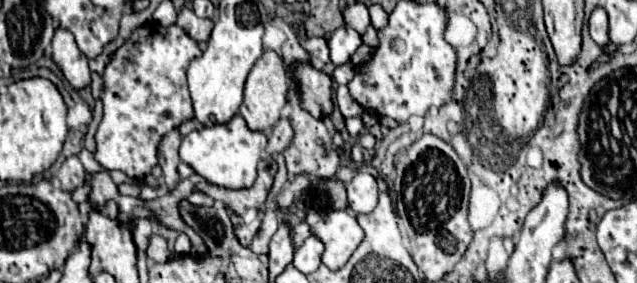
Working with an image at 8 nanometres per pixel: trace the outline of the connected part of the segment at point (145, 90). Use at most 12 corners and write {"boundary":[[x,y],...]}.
{"boundary":[[145,24],[91,92],[95,160],[143,178],[161,138],[193,118],[175,24]]}

